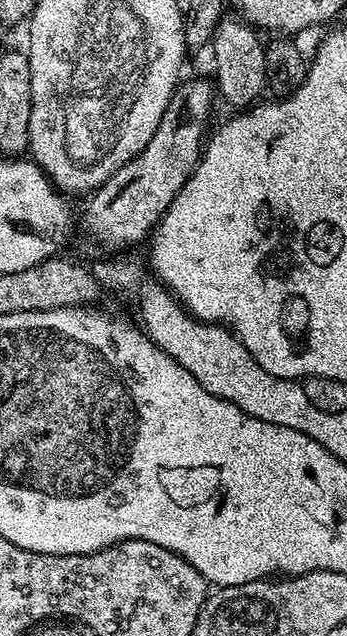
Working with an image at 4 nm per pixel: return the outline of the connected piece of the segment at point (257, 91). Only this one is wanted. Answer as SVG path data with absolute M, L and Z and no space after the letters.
M225 16L221 18L216 34L210 43L210 51L212 50L212 58L216 61L216 82L214 78L214 86L224 98L228 98L228 102L232 108L248 108L253 104L261 101L265 97L266 91L269 89L268 80L268 55L266 53L265 43L260 43L261 35L249 23L241 20L236 16Z

